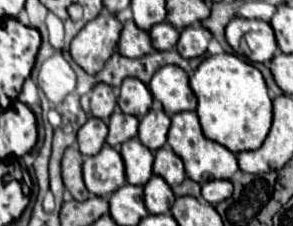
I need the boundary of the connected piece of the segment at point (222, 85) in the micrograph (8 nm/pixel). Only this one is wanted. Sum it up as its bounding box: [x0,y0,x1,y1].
[190,54,272,154]

